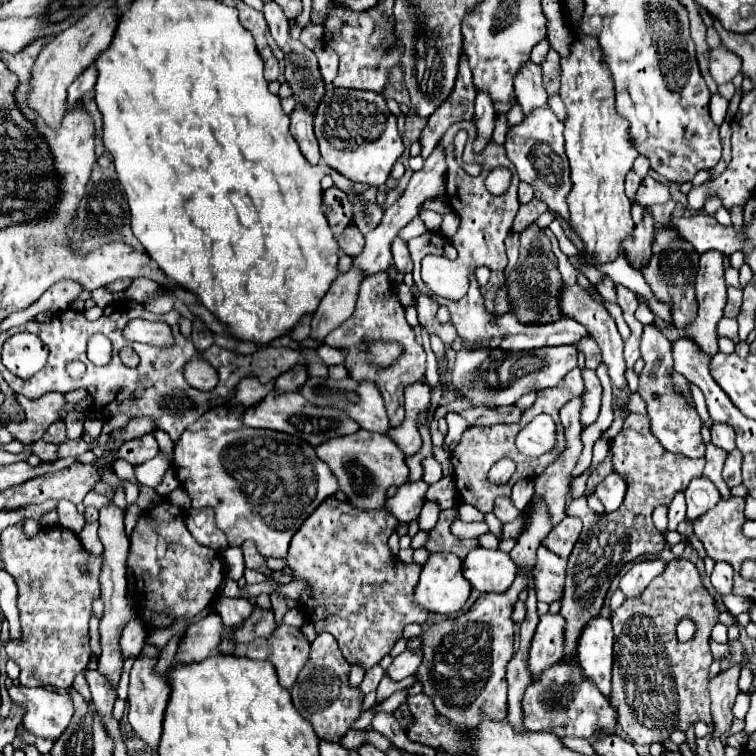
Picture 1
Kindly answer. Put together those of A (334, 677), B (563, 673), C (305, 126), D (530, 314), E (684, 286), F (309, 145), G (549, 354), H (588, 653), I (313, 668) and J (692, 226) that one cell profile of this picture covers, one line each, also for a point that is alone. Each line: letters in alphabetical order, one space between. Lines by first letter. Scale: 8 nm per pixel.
A I
B
C F
D
E
G
H
J

